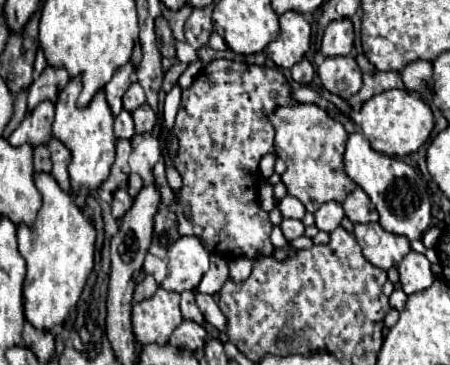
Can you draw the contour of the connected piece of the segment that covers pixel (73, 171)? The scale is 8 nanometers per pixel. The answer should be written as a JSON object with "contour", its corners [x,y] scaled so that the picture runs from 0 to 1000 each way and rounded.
{"contour":[[[180,208],[153,219],[153,230],[136,247],[127,285],[122,285],[122,334],[118,334],[118,373],[131,378],[162,422],[153,449],[158,510],[180,515],[189,510],[198,526],[211,526],[224,499],[242,482],[247,449],[256,438],[256,373],[251,373],[251,312],[242,285],[233,279],[233,247],[220,247],[211,268],[189,290],[171,290],[171,263],[180,252]]]}

